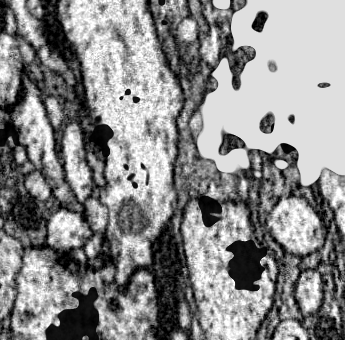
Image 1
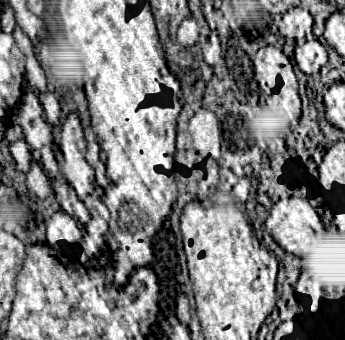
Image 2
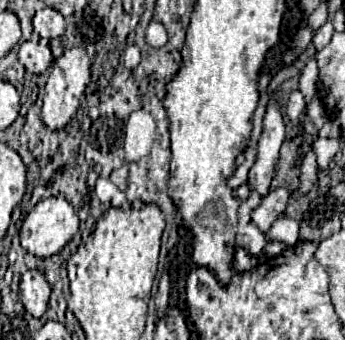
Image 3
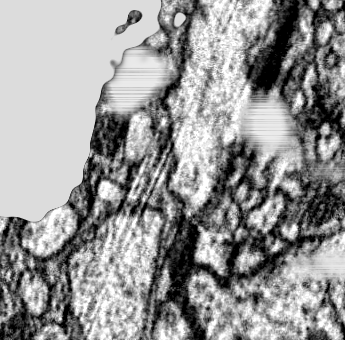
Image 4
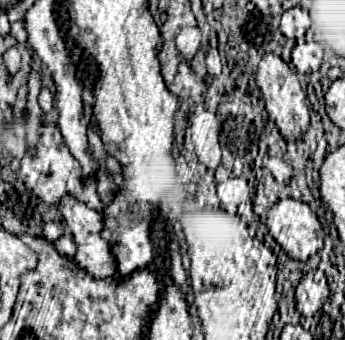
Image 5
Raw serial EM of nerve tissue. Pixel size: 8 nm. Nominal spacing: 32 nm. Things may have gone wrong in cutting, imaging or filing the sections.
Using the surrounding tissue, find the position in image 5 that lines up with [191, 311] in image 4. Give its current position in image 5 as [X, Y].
[153, 311]

